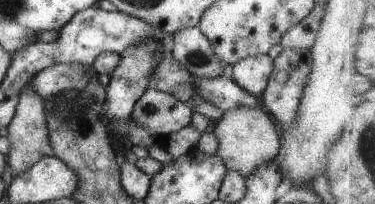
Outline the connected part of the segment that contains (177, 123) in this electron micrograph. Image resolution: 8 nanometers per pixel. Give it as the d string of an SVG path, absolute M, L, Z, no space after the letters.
M147 88L134 102L130 118L153 135L164 139L169 133L189 126L193 113L173 95Z

